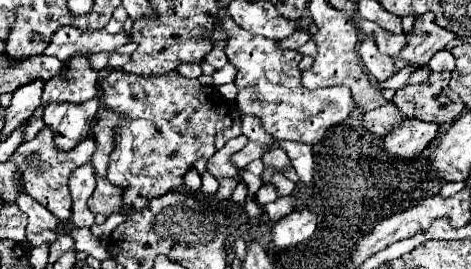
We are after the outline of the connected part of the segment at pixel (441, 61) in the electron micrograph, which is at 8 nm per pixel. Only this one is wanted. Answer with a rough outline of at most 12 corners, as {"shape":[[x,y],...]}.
{"shape":[[447,50],[431,58],[433,72],[453,72],[455,60]]}

